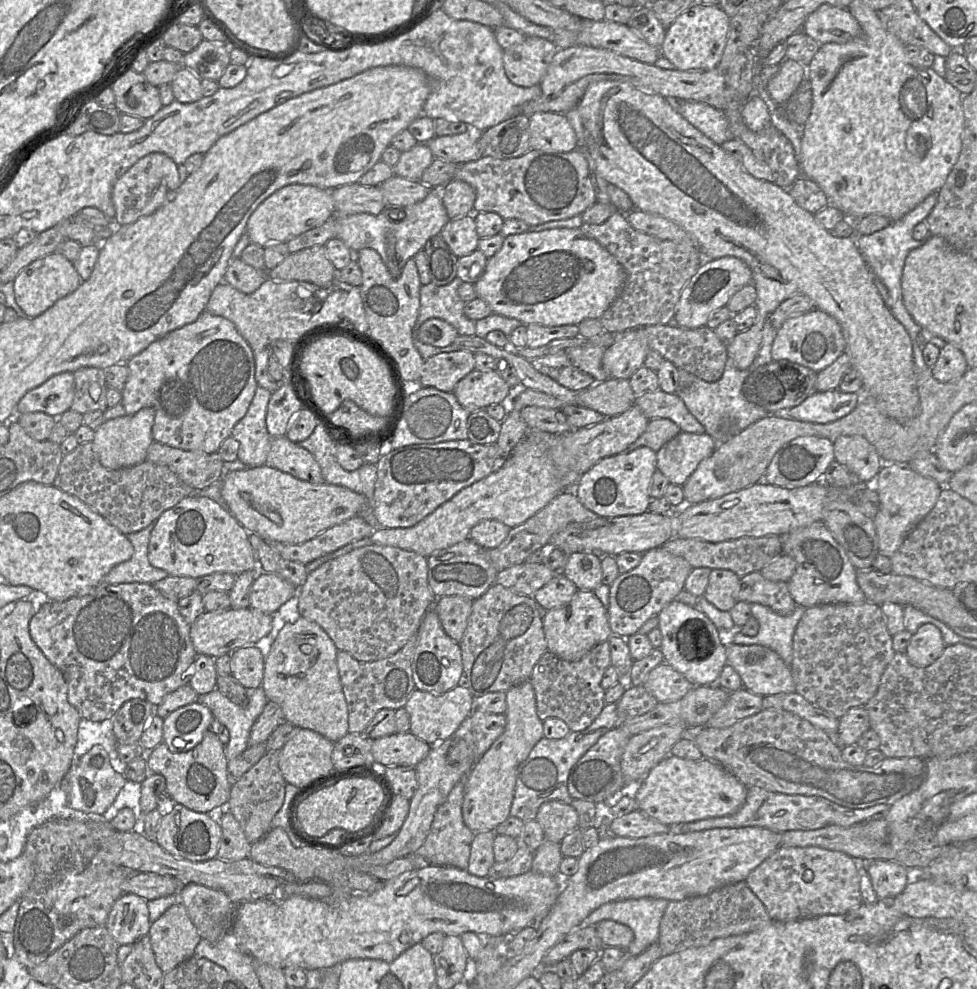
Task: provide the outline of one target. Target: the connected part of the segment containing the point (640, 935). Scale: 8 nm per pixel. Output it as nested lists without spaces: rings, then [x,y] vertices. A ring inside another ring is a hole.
[[[640,898],[606,903],[592,911],[585,924],[594,926],[603,920],[612,920],[628,926],[634,938],[626,949],[629,956],[637,956],[658,942],[660,922],[669,901]]]

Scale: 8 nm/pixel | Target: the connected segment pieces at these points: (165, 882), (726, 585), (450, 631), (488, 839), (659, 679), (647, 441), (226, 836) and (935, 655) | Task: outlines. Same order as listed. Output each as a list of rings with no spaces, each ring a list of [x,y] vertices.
[[[154,872],[136,873],[129,876],[122,885],[123,893],[136,894],[146,901],[179,893],[184,885],[170,875]]]
[[[712,569],[703,597],[721,611],[730,612],[738,602],[740,577],[731,570]]]
[[[456,595],[444,596],[437,598],[432,606],[443,630],[456,643],[459,643],[464,635],[473,601]]]
[[[494,830],[477,832],[471,844],[470,857],[467,872],[477,876],[485,877],[495,863],[493,844],[496,833]]]
[[[665,662],[650,671],[643,686],[659,703],[677,701],[694,687],[682,674]]]
[[[667,418],[650,419],[645,431],[639,438],[625,449],[632,452],[639,447],[648,447],[656,453],[659,449],[680,433],[679,426]]]
[[[231,812],[222,815],[220,826],[222,827],[222,837],[217,858],[225,861],[238,861],[248,858],[251,844]]]
[[[925,623],[912,635],[905,653],[912,665],[923,668],[937,660],[945,647],[938,627]]]

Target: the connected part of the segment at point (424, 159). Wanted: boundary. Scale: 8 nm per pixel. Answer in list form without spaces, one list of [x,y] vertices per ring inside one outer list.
[[[418,143],[408,151],[402,152],[397,164],[393,167],[397,176],[411,181],[420,181],[424,171],[435,159],[427,143]]]

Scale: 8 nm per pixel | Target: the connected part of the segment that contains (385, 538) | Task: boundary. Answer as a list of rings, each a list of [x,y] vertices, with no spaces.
[[[526,434],[514,447],[510,455],[502,460],[487,477],[460,490],[416,525],[409,528],[377,528],[371,534],[370,540],[372,544],[393,546],[429,557],[435,551],[448,548],[468,539],[471,529],[481,521],[497,520],[510,528],[518,526],[544,508],[561,492],[562,489],[555,477],[555,468],[545,443],[528,439]]]

